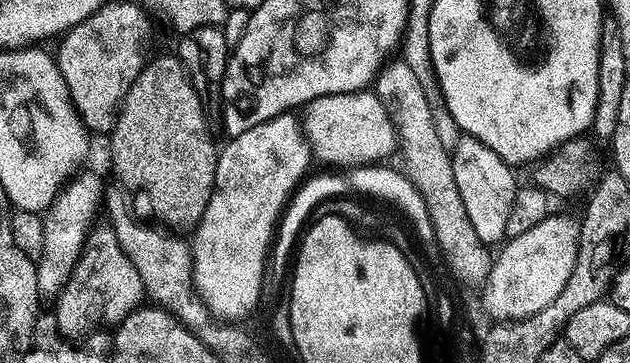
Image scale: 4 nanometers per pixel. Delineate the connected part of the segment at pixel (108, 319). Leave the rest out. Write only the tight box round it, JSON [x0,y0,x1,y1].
[53,226,145,337]

